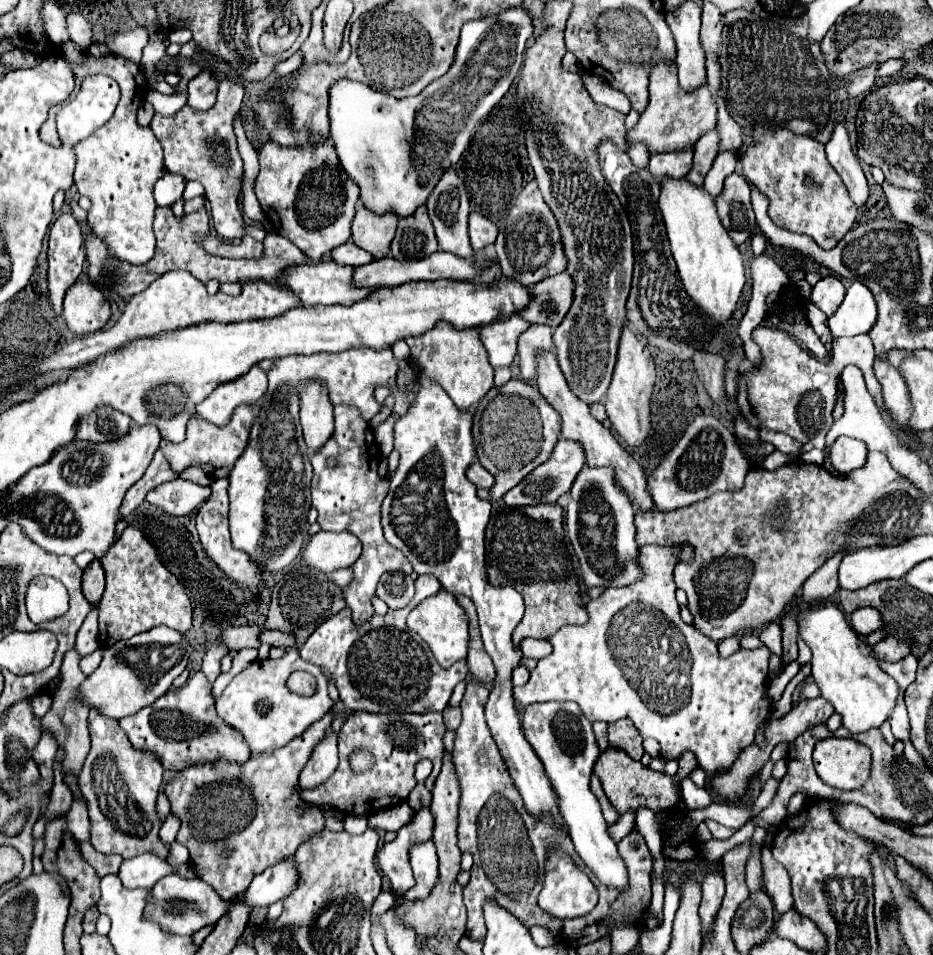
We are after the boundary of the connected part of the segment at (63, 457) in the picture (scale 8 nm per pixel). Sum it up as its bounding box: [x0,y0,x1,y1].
[4,426,160,558]

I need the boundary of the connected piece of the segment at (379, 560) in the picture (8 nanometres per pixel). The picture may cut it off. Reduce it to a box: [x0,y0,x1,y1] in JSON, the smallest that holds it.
[312,406,412,626]

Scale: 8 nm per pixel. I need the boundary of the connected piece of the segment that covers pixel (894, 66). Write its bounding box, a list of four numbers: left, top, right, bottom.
[878,58,906,76]

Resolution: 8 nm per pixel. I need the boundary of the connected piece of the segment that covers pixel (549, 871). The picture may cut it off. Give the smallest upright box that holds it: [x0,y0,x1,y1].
[538,852,598,920]

